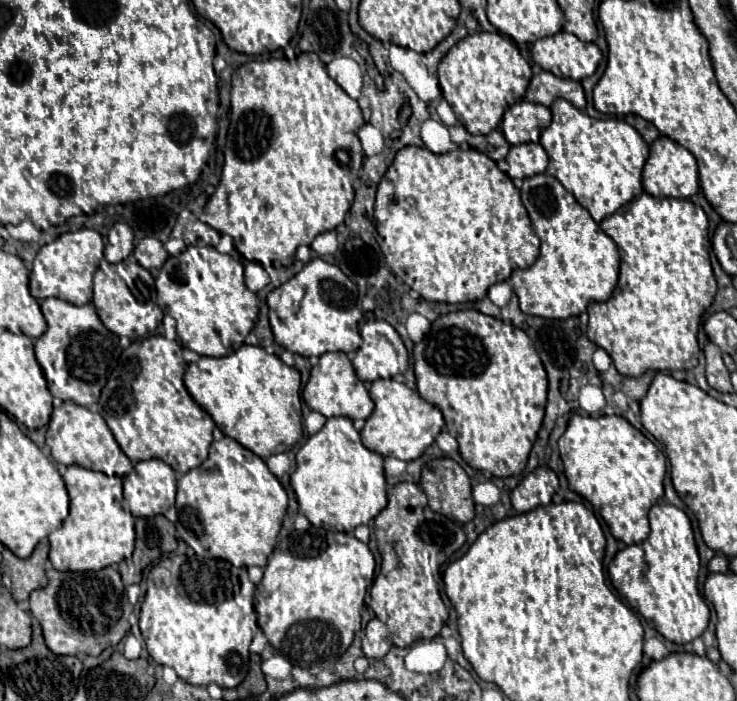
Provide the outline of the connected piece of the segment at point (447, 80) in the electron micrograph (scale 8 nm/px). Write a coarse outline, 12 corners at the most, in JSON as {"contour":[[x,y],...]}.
{"contour":[[498,32],[462,38],[438,64],[444,100],[490,134],[532,70]]}

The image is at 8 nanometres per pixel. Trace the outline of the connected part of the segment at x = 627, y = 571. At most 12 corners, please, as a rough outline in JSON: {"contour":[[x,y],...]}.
{"contour":[[650,510],[620,550],[612,586],[670,642],[708,628],[690,518]]}

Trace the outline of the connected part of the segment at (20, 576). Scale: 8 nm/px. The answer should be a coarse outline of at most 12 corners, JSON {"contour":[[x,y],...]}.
{"contour":[[48,538],[26,560],[2,550],[4,572],[12,578],[16,602],[44,588]]}

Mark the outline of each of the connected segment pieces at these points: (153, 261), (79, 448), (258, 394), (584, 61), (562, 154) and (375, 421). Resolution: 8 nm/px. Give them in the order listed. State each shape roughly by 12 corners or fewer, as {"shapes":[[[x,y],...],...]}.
{"shapes":[[[142,238],[134,258],[144,268],[160,268],[168,258],[158,238]],[[72,402],[46,432],[64,466],[119,477],[134,464],[104,418]],[[260,346],[184,386],[262,460],[302,438],[300,372]],[[562,30],[540,38],[532,58],[558,78],[596,72],[602,52]],[[566,100],[540,136],[596,222],[644,192],[648,144]],[[372,382],[360,434],[372,452],[416,460],[442,412],[402,382]]]}

